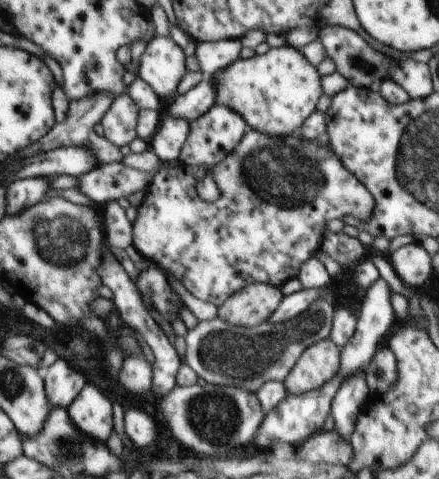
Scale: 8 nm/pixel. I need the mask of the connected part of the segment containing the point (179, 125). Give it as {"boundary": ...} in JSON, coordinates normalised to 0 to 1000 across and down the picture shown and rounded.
{"boundary":[[[369,244],[339,309],[376,340],[403,334],[431,280],[433,259],[405,246]]]}

